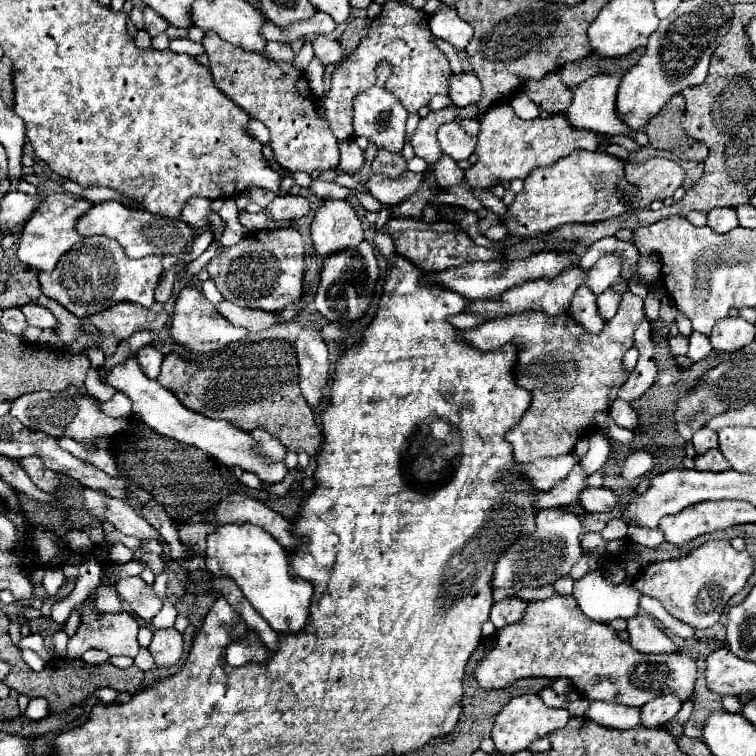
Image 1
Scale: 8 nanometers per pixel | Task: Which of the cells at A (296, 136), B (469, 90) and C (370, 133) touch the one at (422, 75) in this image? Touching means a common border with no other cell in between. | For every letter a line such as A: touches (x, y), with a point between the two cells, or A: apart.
A: touches (332, 129)
B: touches (448, 84)
C: touches (353, 107)

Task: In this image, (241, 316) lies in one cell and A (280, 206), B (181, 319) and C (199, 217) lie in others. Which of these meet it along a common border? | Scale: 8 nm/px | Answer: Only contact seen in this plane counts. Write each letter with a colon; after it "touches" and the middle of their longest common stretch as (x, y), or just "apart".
A: apart
B: touches (229, 321)
C: apart

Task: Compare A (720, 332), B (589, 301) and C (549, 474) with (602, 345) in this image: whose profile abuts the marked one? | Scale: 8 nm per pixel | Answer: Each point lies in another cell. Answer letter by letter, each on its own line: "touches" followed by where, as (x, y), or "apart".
A: apart
B: touches (584, 324)
C: touches (545, 457)

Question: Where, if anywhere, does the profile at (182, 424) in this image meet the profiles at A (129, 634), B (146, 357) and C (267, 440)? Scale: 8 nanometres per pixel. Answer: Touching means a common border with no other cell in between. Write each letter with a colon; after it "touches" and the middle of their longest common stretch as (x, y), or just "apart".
A: apart
B: touches (142, 370)
C: touches (259, 453)

